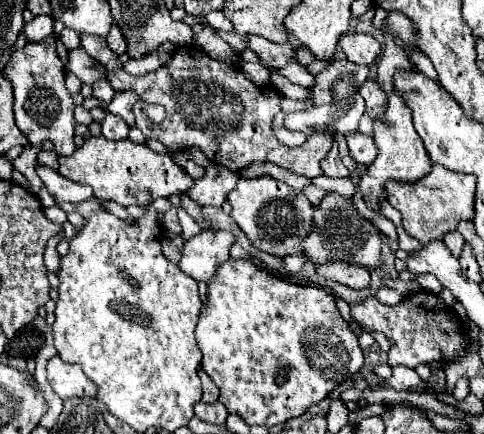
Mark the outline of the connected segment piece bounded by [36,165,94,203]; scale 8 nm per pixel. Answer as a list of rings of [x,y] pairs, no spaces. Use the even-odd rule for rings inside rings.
[[[36,165],[36,173],[56,201],[80,203],[80,201],[86,201],[86,199],[94,197],[90,185],[76,185],[74,181],[68,181],[64,177],[60,177],[58,171],[54,171],[46,165]]]

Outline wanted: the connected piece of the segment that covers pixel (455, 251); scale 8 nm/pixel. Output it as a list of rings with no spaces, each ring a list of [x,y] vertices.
[[[448,231],[448,233],[444,233],[444,243],[452,251],[452,255],[458,257],[462,251],[462,245],[464,245],[464,237],[458,231]]]

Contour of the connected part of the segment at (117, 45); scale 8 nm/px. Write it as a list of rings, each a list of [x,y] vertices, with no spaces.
[[[112,25],[112,31],[110,31],[106,41],[108,41],[112,51],[126,51],[126,41],[124,41],[124,37],[122,37],[122,33],[120,33],[120,29],[116,25]]]

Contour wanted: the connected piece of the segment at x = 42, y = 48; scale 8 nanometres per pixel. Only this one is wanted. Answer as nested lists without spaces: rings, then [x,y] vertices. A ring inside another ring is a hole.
[[[46,37],[36,43],[26,43],[24,49],[12,53],[2,75],[14,87],[14,115],[16,125],[28,137],[26,147],[40,147],[42,141],[52,141],[60,157],[72,155],[76,151],[74,101],[64,85],[64,65],[56,55],[56,39]]]

